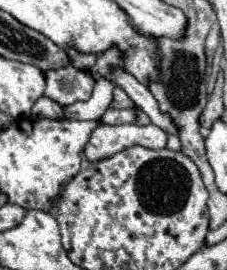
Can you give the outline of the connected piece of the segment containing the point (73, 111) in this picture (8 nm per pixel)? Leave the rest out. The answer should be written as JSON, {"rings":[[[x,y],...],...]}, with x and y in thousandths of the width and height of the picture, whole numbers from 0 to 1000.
{"rings":[[[458,285],[432,293],[405,359],[388,374],[352,374],[352,381],[282,396],[282,426],[300,441],[361,441],[361,448],[414,441],[423,448],[485,396],[485,381],[493,381],[493,330],[502,330],[502,307],[485,293],[458,293]]]}

